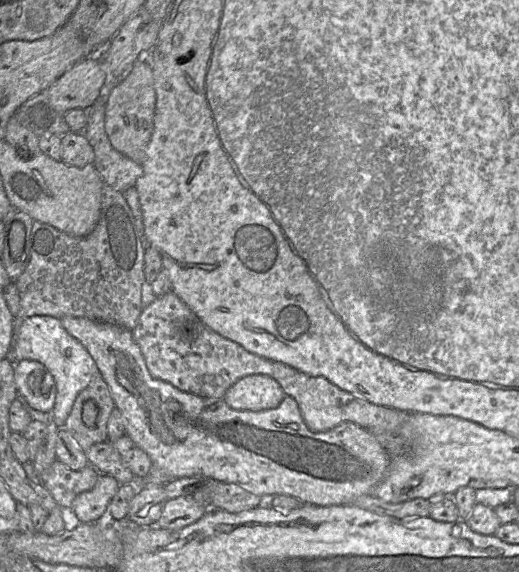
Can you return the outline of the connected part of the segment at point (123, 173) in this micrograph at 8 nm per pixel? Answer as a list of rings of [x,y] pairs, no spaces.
[[[108,91],[101,93],[92,106],[84,109],[87,124],[83,131],[93,148],[93,165],[105,184],[120,193],[135,187],[142,175],[142,165],[133,162],[111,145],[105,132],[105,107]]]

